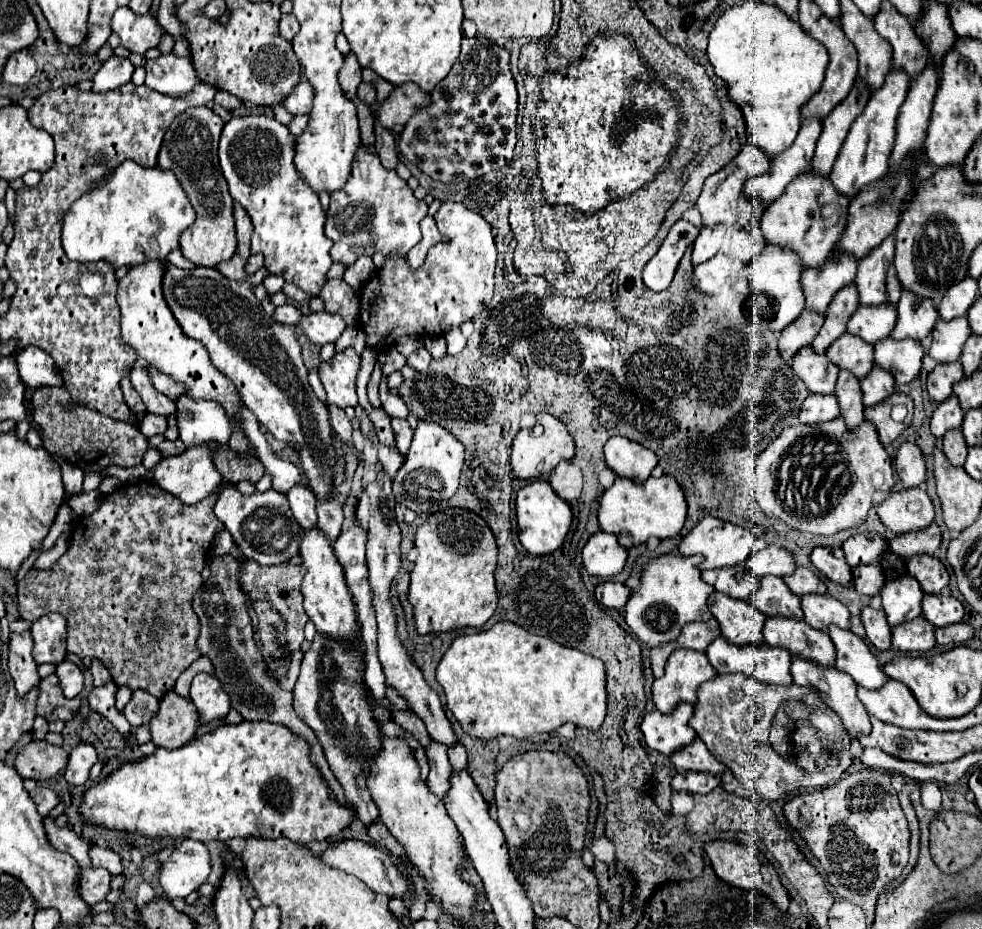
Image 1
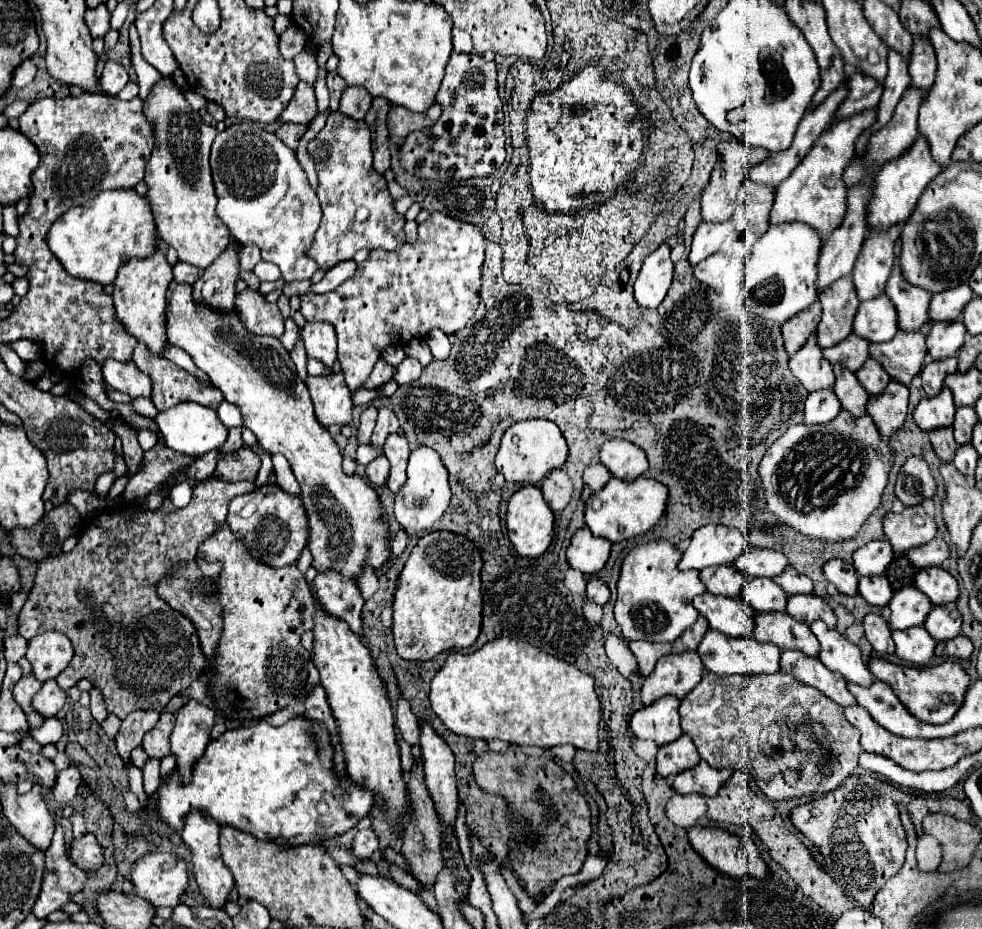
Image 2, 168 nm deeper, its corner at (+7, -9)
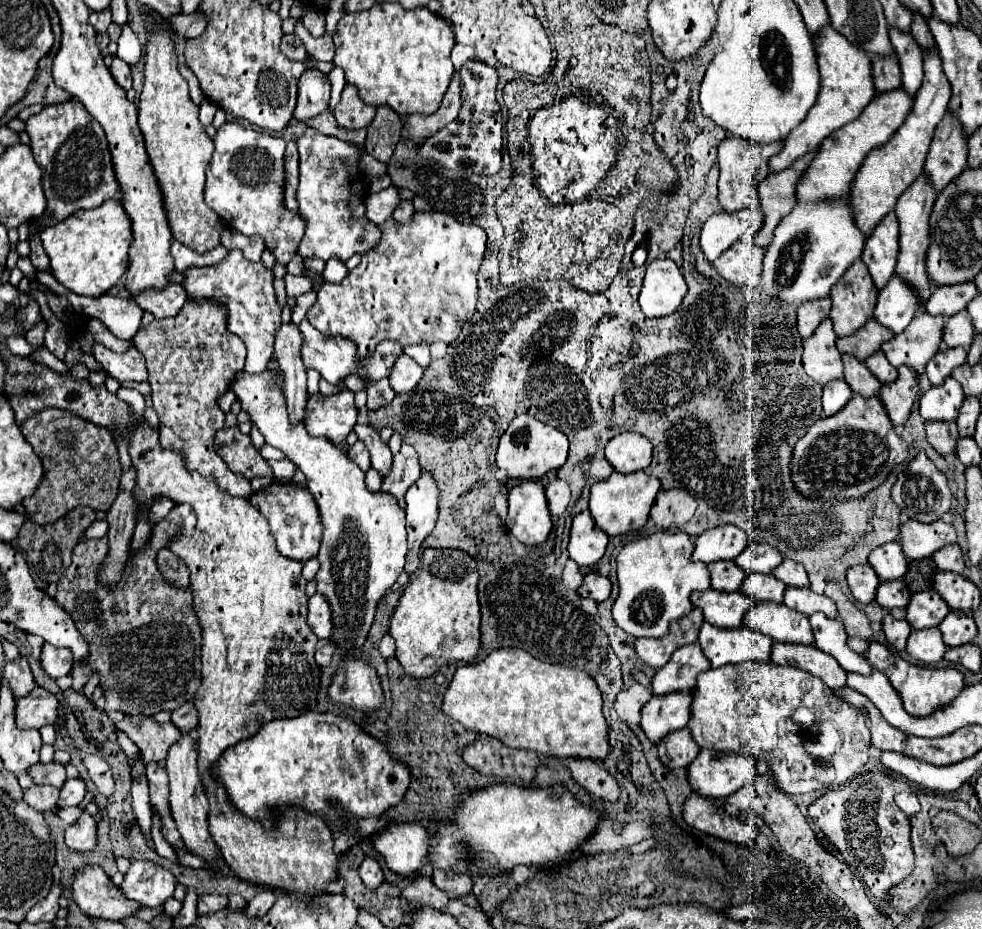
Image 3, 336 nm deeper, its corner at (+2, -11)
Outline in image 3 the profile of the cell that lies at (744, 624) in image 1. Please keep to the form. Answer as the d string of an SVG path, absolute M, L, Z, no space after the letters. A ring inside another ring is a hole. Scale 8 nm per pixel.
M715 589L701 591L699 597L697 593L693 593L691 601L703 611L705 621L723 629L741 627L747 611L753 605L753 599L747 599L743 591L727 593L727 591L715 591Z

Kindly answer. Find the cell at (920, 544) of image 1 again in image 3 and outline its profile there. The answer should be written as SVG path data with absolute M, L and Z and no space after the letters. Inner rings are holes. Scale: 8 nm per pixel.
M947 545L941 551L937 551L933 555L935 565L939 571L951 571L951 573L963 573L965 571L965 559L963 559L963 551L961 547L955 545Z

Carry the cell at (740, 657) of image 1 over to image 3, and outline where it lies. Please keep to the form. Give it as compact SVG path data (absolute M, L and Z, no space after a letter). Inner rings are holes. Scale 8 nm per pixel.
M705 621L699 631L699 643L711 659L711 667L743 661L771 661L771 637L751 631L751 627L745 625L739 629L719 629Z

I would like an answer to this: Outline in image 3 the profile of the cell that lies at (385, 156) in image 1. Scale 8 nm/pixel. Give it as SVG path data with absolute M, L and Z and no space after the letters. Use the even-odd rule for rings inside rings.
M379 107L373 123L367 127L365 151L377 161L387 163L393 155L397 141L401 139L401 119L391 107Z

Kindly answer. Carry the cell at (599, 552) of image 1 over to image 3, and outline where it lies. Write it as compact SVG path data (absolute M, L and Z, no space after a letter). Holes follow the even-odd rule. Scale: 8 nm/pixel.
M589 509L573 517L569 533L569 557L581 567L593 567L605 553L609 535L595 527Z

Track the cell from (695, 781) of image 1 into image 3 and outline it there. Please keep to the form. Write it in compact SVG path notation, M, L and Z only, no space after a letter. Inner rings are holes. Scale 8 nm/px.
M701 749L687 767L687 773L693 791L703 797L723 799L753 779L757 773L757 761L751 755L727 755L715 759L709 749Z

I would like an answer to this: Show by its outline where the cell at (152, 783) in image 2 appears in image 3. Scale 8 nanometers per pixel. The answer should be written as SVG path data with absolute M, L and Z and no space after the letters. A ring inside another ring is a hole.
M153 815L153 841L155 841L155 849L161 857L169 859L171 863L179 863L175 851L171 849L171 845L165 841L165 837L161 835L161 819L157 815Z

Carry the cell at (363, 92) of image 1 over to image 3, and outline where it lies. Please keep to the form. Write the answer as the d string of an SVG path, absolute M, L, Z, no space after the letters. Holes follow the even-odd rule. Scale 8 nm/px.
M349 83L343 89L341 101L335 107L335 119L337 125L341 129L363 129L371 123L371 119L375 117L375 107L367 107L367 103L363 103L355 91L355 87L351 87Z

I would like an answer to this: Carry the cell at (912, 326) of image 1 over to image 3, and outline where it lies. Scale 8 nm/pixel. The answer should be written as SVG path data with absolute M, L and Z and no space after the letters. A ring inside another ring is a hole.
M919 177L897 201L895 213L899 219L899 261L897 261L897 275L901 275L907 283L911 283L919 295L923 297L923 301L929 299L931 295L931 285L929 285L929 277L927 277L927 267L925 267L925 259L927 259L927 247L929 247L929 215L933 209L933 203L937 199L937 191L931 191L931 187L927 187L927 179Z

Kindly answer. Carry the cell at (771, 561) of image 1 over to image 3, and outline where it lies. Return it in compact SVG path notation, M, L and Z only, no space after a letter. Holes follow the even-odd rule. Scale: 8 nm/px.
M755 543L747 545L735 561L747 573L771 573L783 561L783 555L769 543Z

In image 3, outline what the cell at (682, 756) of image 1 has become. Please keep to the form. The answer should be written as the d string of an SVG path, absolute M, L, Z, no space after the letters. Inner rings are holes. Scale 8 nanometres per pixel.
M689 729L673 731L671 735L665 735L659 745L659 759L669 769L683 769L687 767L699 753L699 745L693 741Z

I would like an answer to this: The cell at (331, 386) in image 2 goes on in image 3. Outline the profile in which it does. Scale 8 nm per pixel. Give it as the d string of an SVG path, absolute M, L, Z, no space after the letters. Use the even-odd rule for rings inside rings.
M343 389L331 397L315 395L307 401L305 427L309 435L325 437L339 445L353 431L357 421L357 409L353 403L353 391Z

